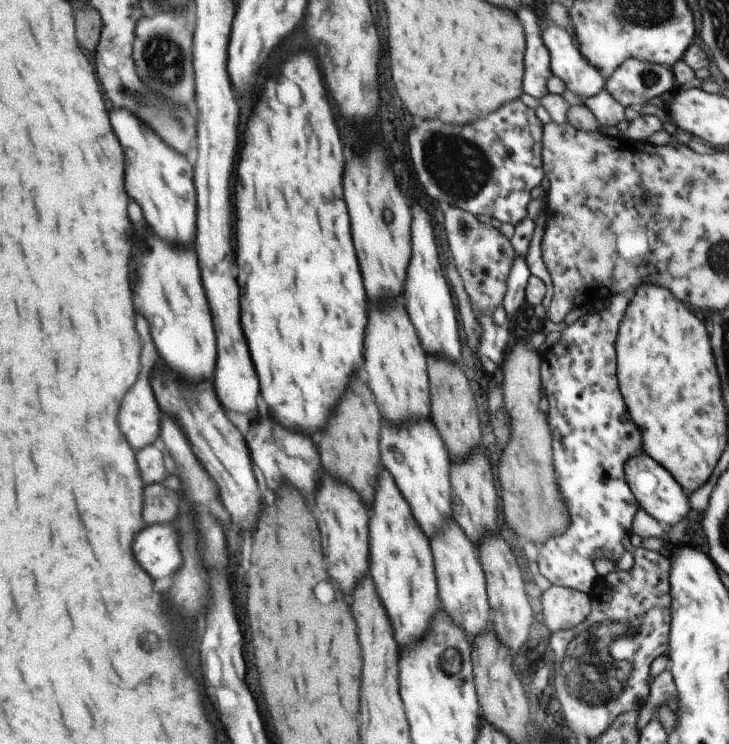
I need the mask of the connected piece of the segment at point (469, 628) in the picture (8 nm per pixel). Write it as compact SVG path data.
M447 522L441 530L437 530L431 540L431 546L433 546L435 568L437 568L439 604L453 618L453 622L465 630L469 642L473 644L475 636L481 636L481 632L493 628L487 580L485 580L483 566L479 562L479 550L457 522Z

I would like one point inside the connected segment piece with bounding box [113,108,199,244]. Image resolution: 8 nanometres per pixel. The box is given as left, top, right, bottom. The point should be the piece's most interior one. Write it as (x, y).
(161, 179)

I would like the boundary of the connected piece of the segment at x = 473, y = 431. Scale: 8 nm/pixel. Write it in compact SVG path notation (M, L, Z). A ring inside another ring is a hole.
M429 354L429 392L433 392L433 416L431 422L437 426L437 432L443 436L447 450L453 454L455 462L463 460L471 452L475 452L481 444L479 440L479 418L473 400L473 392L463 370L441 356Z

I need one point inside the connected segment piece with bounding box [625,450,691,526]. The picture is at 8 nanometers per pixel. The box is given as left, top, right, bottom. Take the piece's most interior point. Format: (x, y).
(658, 493)

